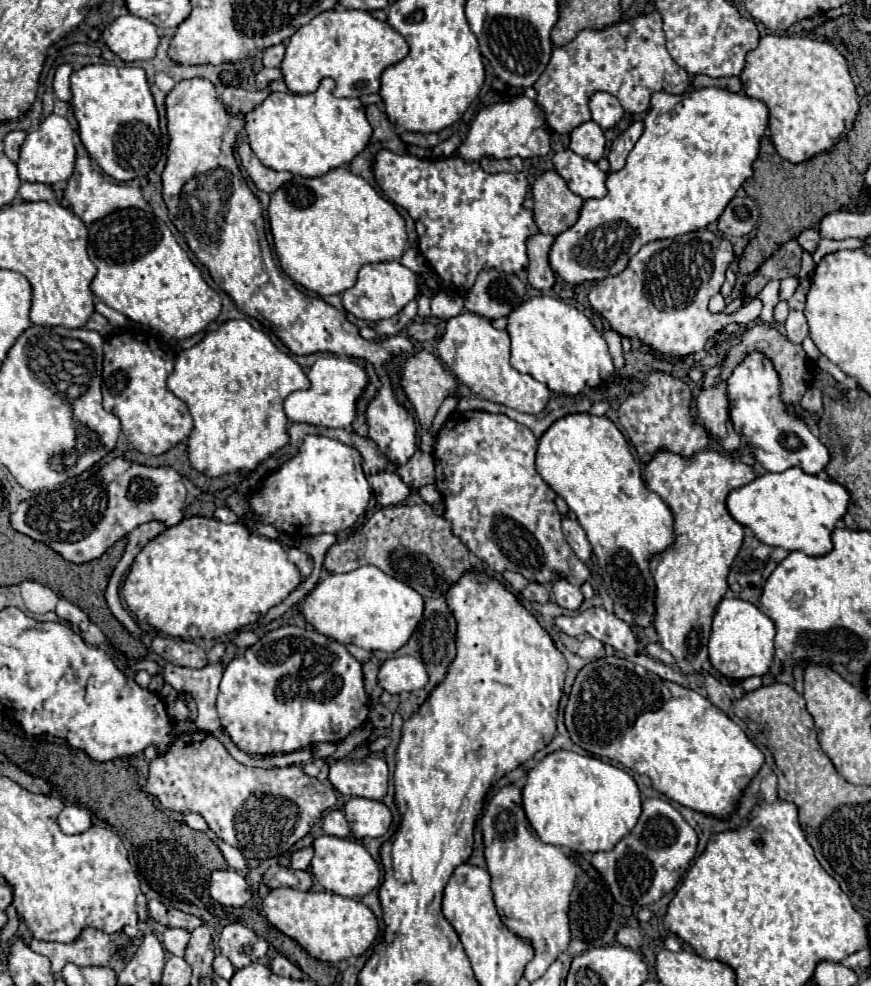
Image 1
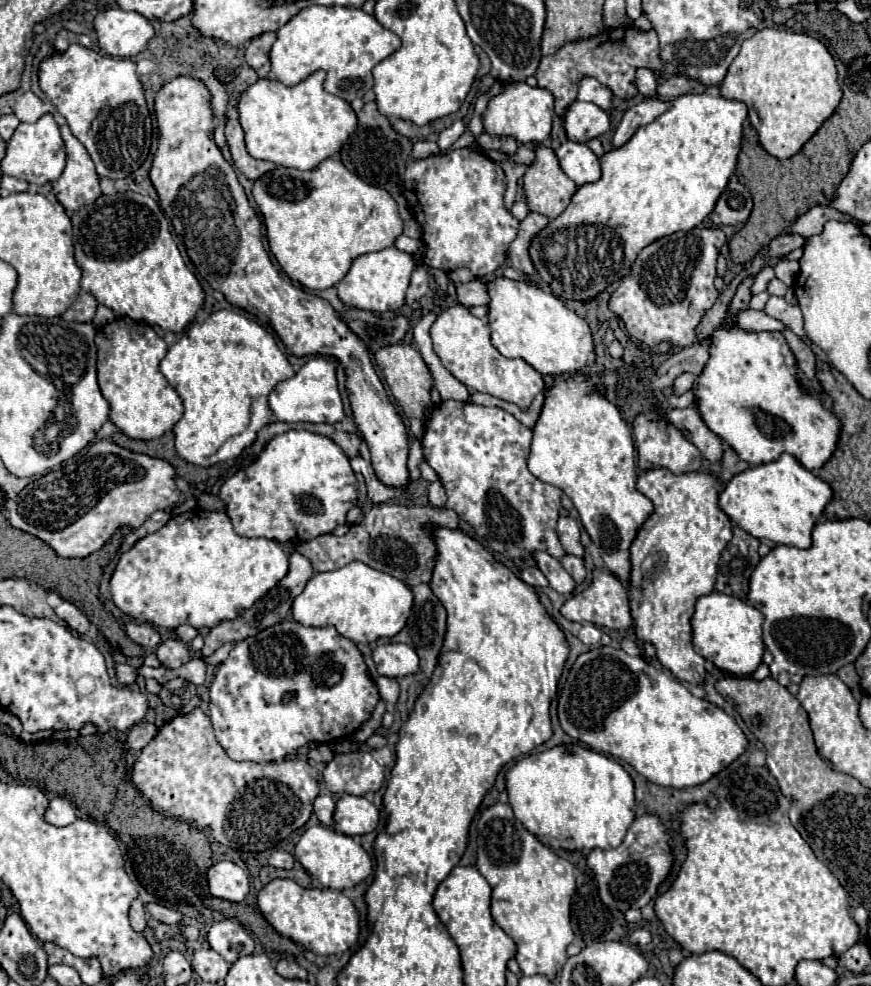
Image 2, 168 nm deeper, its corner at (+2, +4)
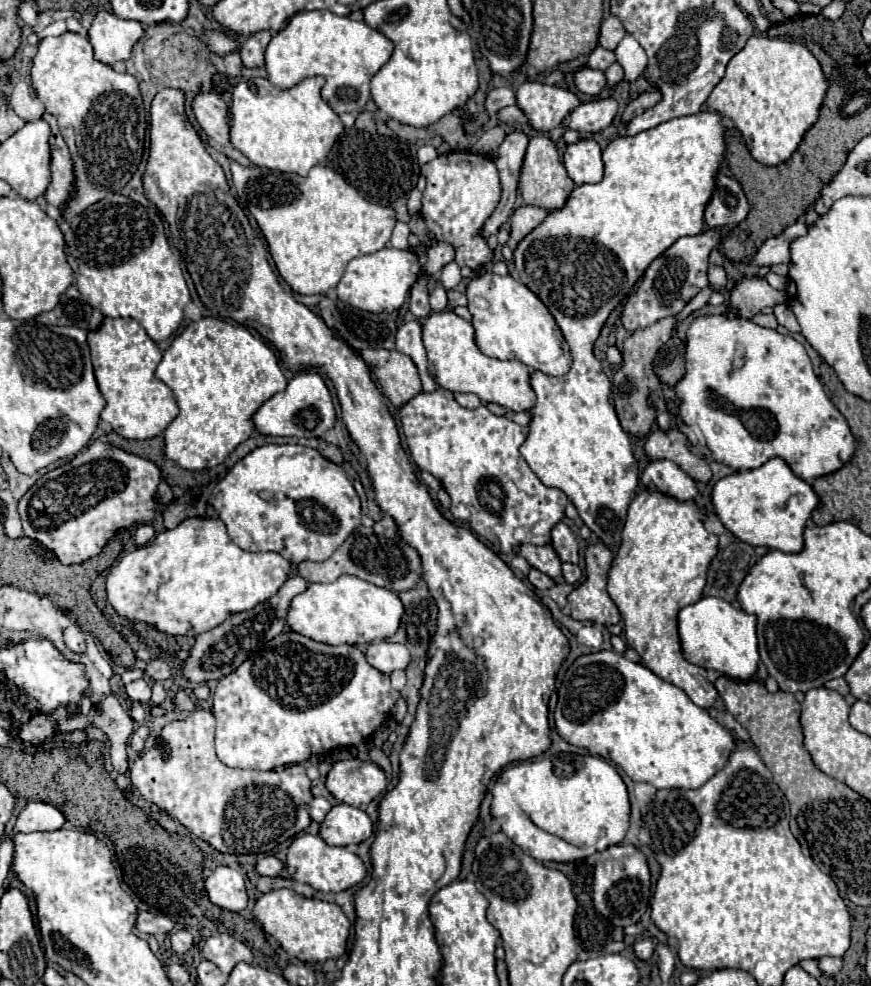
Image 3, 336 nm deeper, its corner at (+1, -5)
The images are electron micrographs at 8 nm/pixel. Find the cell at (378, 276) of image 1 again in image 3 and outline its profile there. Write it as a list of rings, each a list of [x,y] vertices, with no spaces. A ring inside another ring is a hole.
[[[382,248],[374,254],[366,254],[366,256],[358,256],[358,258],[350,260],[342,280],[336,286],[336,292],[338,292],[338,298],[342,298],[342,302],[346,302],[358,310],[376,312],[376,314],[396,312],[408,300],[410,290],[416,284],[418,276],[420,276],[420,264],[418,264],[418,256],[414,252]]]

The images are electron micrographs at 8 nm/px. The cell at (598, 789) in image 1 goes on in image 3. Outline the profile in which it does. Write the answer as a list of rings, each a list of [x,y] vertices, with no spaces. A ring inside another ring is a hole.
[[[554,754],[538,762],[508,766],[492,788],[492,816],[502,820],[502,830],[512,842],[540,862],[574,862],[620,844],[630,826],[630,800],[620,774],[602,758],[578,754]]]

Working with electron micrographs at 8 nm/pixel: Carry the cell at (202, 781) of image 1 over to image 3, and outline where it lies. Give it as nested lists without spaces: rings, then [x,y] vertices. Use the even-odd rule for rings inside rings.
[[[196,710],[184,720],[166,724],[160,730],[158,740],[130,766],[130,782],[144,800],[156,804],[162,812],[186,826],[194,836],[206,840],[214,850],[226,854],[266,854],[278,844],[306,830],[312,822],[308,814],[308,802],[314,796],[310,792],[310,778],[306,776],[306,768],[302,764],[286,766],[282,772],[228,768],[214,752],[214,716],[208,710]]]

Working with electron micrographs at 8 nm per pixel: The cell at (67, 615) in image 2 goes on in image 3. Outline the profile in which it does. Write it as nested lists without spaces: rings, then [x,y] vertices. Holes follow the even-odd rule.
[[[72,624],[72,626],[64,628],[64,642],[66,642],[66,646],[68,646],[72,652],[76,652],[76,654],[80,654],[80,652],[86,650],[84,630],[82,630],[78,624]]]

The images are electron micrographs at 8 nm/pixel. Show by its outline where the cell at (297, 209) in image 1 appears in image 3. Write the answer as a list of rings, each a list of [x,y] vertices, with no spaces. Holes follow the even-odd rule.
[[[230,164],[230,170],[238,204],[256,218],[280,276],[298,294],[326,294],[330,288],[338,286],[340,278],[344,276],[346,264],[352,258],[378,252],[390,242],[392,230],[396,226],[394,210],[390,210],[390,206],[368,202],[358,194],[356,188],[352,188],[340,174],[336,174],[328,166],[314,166],[308,176],[284,174],[268,168],[244,168],[240,164],[238,168]]]

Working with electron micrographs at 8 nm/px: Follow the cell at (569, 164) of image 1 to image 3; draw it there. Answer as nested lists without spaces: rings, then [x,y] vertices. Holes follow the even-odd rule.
[[[580,140],[570,144],[564,152],[564,166],[576,186],[600,182],[604,172],[602,150],[594,140]]]

